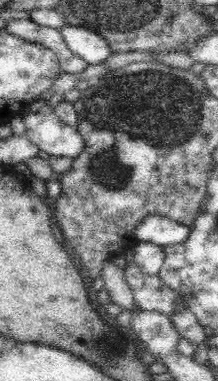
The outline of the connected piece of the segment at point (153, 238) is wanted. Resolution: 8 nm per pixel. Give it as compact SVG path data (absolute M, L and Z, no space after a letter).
M153 214L138 223L134 240L137 244L151 242L157 246L167 247L183 243L190 234L188 226L182 226L165 216Z

